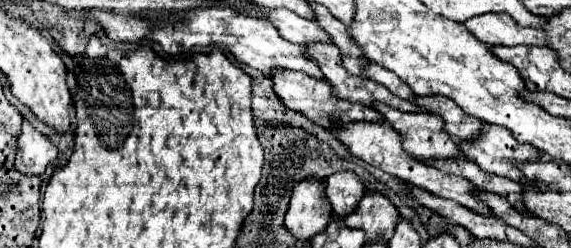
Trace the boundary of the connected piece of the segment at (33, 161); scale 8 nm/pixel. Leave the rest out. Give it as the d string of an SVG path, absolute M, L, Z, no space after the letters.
M22 121L22 133L18 135L16 169L28 175L42 175L46 165L58 155L56 145L44 133L36 131L30 121Z

